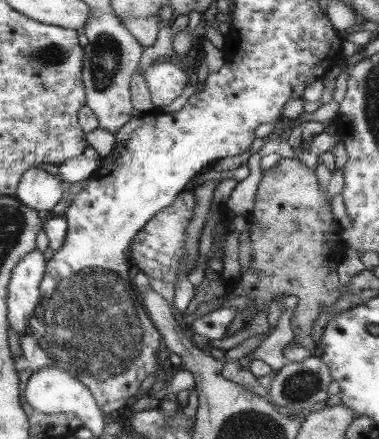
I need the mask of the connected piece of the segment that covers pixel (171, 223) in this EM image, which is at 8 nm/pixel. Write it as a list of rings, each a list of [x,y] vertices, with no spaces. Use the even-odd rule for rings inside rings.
[[[192,191],[180,192],[171,206],[157,212],[151,220],[132,239],[128,251],[128,260],[132,261],[135,272],[142,272],[147,278],[158,278],[162,282],[176,284],[176,274],[179,272],[179,261],[184,253],[186,228],[194,210],[194,195]]]

